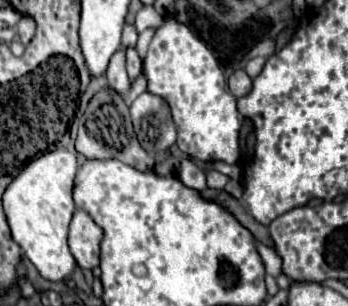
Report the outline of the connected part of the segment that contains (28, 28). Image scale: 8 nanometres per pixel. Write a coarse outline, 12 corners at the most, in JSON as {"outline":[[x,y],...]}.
{"outline":[[28,16],[18,22],[16,32],[24,46],[34,36],[34,20]]}

